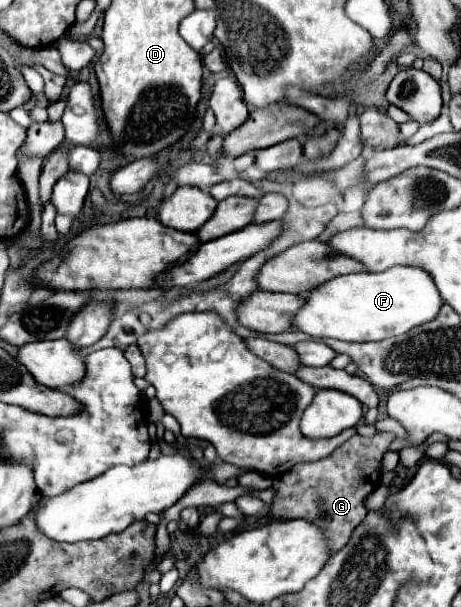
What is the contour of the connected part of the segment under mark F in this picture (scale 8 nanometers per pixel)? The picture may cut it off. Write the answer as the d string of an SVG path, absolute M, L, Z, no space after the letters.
M394 266L380 274L356 272L336 276L314 290L302 294L304 308L300 308L292 320L292 326L304 334L334 334L348 338L388 338L408 332L432 320L442 298L432 284L432 278L420 268Z

